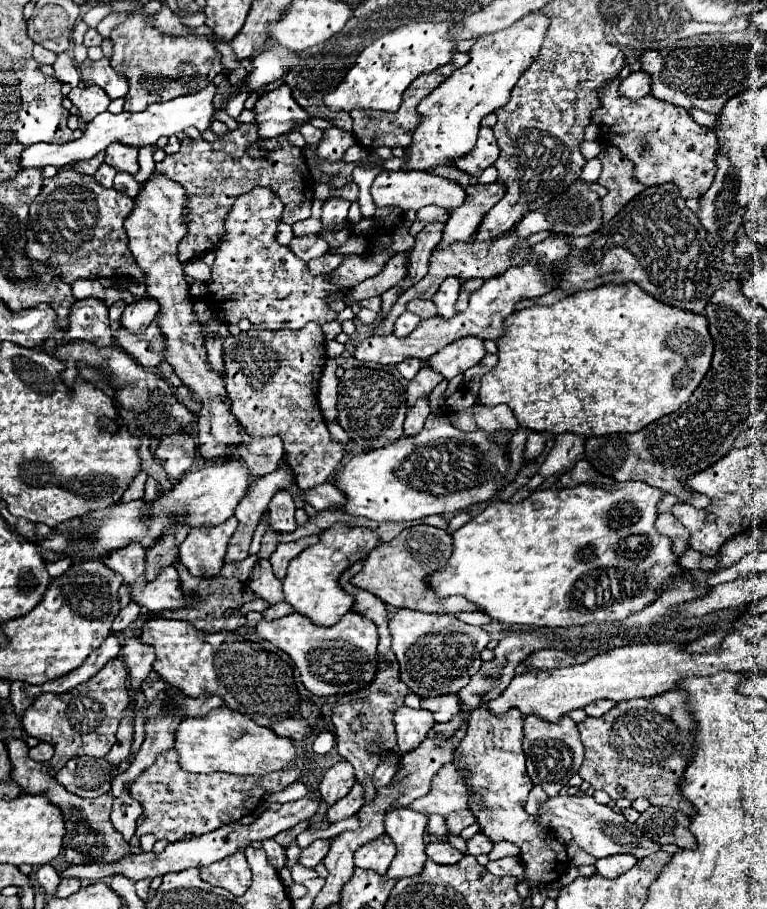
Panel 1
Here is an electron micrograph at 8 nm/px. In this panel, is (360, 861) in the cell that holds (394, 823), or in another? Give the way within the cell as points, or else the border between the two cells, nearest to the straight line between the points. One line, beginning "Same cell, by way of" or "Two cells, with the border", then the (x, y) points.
Two cells, with the border (385, 876), (397, 854), (397, 846), (386, 832)

